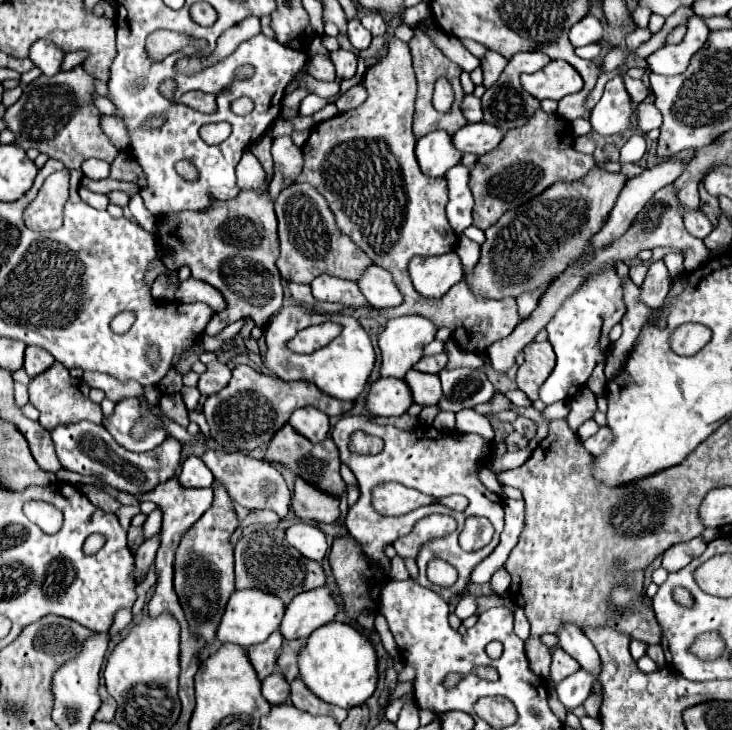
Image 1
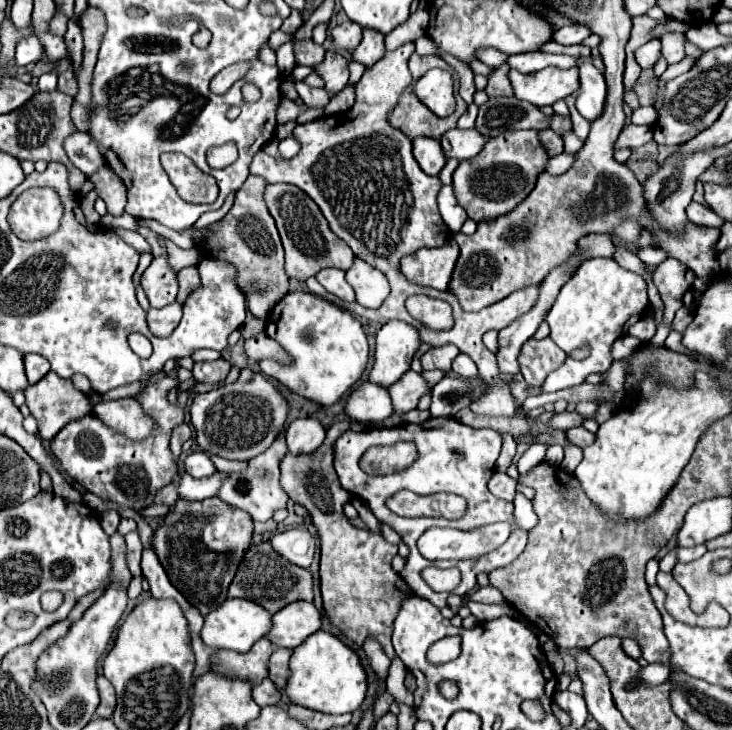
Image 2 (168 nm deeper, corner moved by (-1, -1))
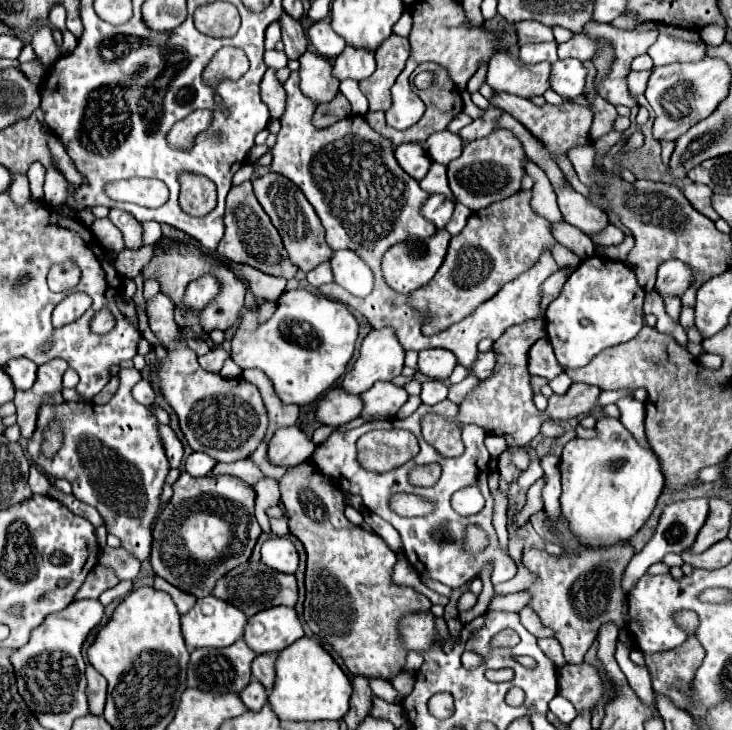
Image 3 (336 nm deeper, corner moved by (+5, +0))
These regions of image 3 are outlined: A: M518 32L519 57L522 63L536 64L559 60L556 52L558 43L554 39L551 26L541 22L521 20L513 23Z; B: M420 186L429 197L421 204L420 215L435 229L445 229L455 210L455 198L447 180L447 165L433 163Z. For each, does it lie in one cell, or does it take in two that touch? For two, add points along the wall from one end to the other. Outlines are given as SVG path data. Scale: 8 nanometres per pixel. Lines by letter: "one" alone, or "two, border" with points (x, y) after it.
A: two, border (554, 41), (528, 42), (519, 47)
B: two, border (429, 195), (443, 194), (454, 203)

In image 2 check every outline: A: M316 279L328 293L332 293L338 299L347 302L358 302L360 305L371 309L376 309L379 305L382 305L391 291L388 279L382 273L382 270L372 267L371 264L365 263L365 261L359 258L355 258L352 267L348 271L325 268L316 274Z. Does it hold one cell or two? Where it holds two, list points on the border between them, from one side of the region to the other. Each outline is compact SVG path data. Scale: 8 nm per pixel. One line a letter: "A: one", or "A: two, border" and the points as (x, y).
A: two, border (345, 272), (345, 279), (353, 289), (356, 301)

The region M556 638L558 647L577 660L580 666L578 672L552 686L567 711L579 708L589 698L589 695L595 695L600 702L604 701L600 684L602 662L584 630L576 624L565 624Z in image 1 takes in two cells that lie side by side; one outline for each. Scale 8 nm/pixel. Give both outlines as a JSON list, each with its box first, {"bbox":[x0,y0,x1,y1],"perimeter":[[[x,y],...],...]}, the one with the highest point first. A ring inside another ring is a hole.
[{"bbox":[556,624,604,702],"perimeter":[[[565,624],[556,635],[556,638],[558,639],[558,647],[561,647],[569,656],[577,660],[580,669],[592,673],[594,682],[591,695],[595,695],[600,702],[604,701],[604,694],[600,684],[602,662],[584,630],[581,630],[576,624]]]},{"bbox":[552,669,594,711],"perimeter":[[[580,669],[572,676],[565,677],[562,682],[552,686],[567,711],[575,710],[585,703],[592,691],[594,676]]]}]

